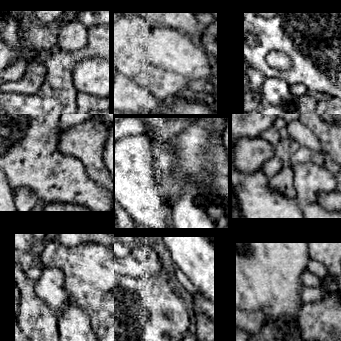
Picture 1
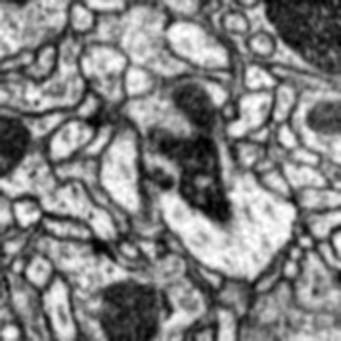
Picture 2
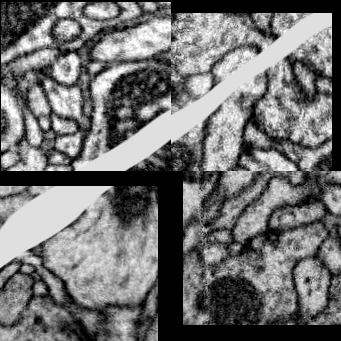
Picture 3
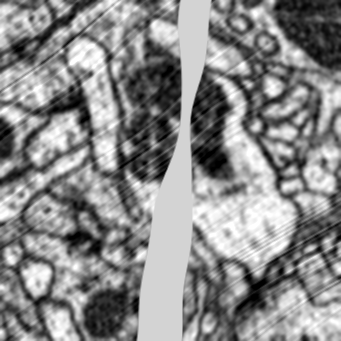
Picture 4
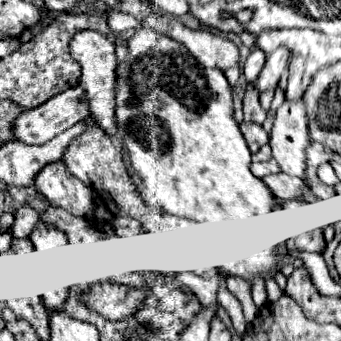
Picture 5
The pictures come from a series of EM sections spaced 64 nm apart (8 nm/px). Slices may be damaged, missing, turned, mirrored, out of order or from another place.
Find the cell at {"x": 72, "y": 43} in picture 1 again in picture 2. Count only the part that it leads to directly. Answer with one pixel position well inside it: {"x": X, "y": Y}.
{"x": 82, "y": 20}

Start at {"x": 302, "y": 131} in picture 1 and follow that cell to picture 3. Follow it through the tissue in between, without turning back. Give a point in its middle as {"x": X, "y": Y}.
{"x": 34, "y": 137}

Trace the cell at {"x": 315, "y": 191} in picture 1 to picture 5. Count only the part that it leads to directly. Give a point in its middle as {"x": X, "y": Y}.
{"x": 290, "y": 134}

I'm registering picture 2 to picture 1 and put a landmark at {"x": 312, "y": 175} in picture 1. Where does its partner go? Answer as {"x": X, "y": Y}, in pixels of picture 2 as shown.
{"x": 303, "y": 178}

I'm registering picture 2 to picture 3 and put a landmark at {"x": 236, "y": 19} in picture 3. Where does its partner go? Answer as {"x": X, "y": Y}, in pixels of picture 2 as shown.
{"x": 106, "y": 13}

